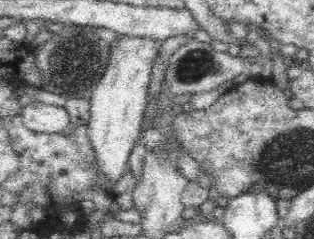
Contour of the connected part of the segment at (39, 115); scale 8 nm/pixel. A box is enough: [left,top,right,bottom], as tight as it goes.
[20,101,70,134]

